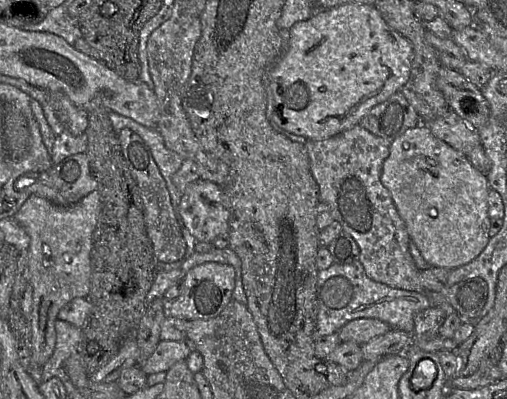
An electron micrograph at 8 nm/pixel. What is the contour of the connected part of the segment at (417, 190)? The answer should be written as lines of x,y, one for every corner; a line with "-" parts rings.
426,124
406,130
391,143
380,178
389,190
411,240
432,267
451,270
463,266
475,259
488,244
491,219
488,213
490,186
487,176
471,164
467,155
437,138

